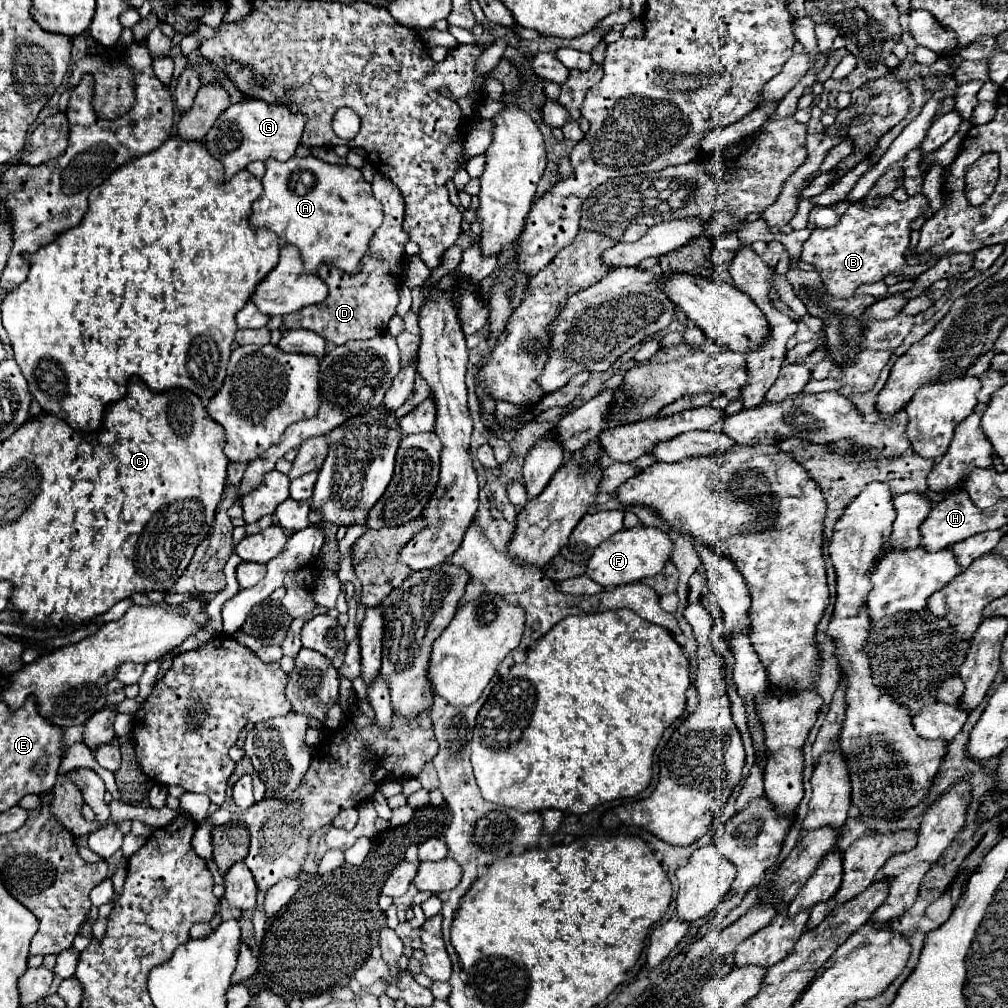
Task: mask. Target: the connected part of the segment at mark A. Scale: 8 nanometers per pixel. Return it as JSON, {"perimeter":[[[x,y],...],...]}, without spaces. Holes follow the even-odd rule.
{"perimeter":[[[291,157],[285,163],[267,159],[261,183],[265,191],[253,203],[251,225],[269,229],[277,233],[283,243],[295,245],[301,251],[307,271],[317,271],[321,263],[347,273],[359,271],[369,239],[383,221],[381,203],[371,195],[371,185],[363,181],[359,169],[351,165],[331,165],[315,157]],[[303,171],[313,175],[309,187],[301,181]]]}

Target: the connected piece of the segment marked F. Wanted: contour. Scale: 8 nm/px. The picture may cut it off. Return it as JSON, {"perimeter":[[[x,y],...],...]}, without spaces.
{"perimeter":[[[637,525],[633,529],[619,531],[617,535],[599,545],[587,563],[587,575],[603,587],[635,583],[645,577],[657,575],[671,559],[671,553],[673,553],[673,543],[667,537],[667,533],[663,533],[657,527]]]}

